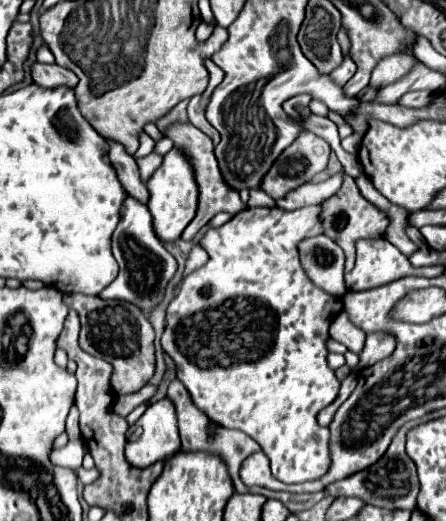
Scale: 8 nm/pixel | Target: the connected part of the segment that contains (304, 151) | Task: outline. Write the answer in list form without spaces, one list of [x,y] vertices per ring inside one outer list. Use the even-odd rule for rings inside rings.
[[[299,138],[293,142],[261,180],[261,190],[271,198],[283,198],[289,190],[309,182],[327,166],[331,146],[323,138]]]

